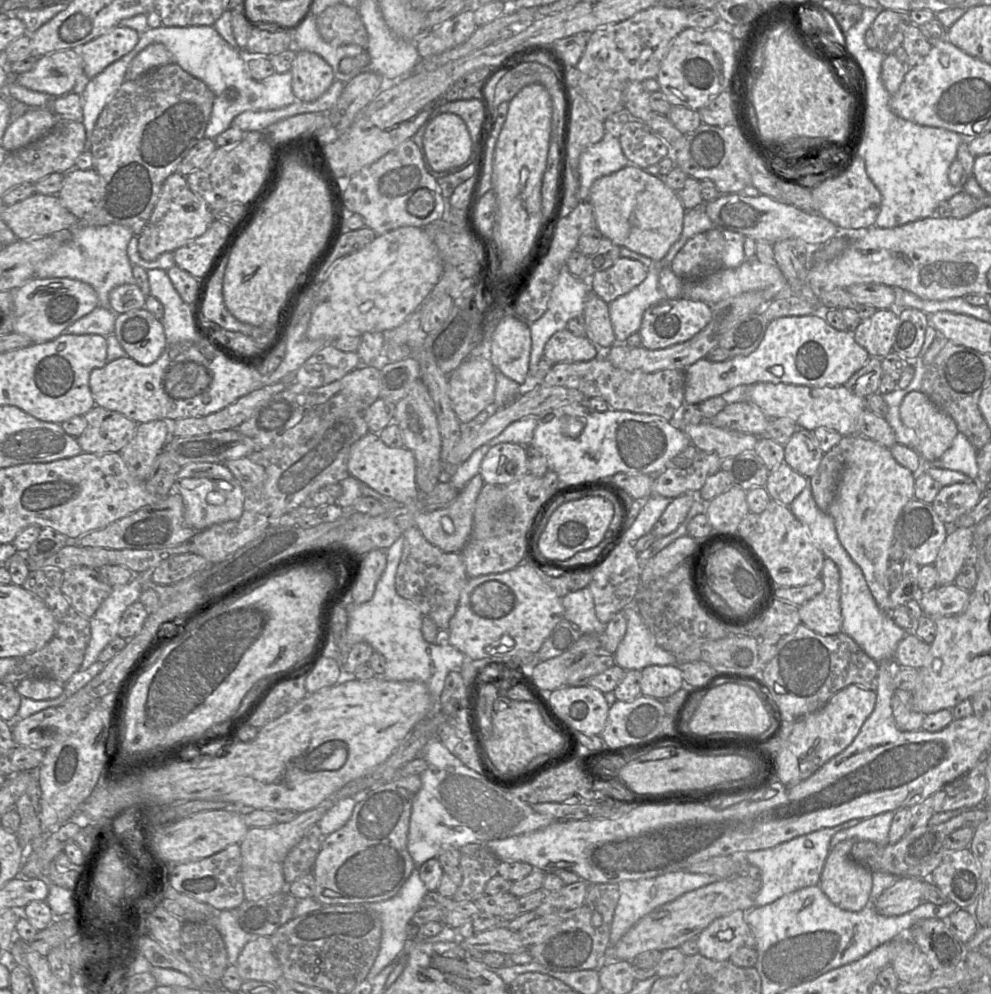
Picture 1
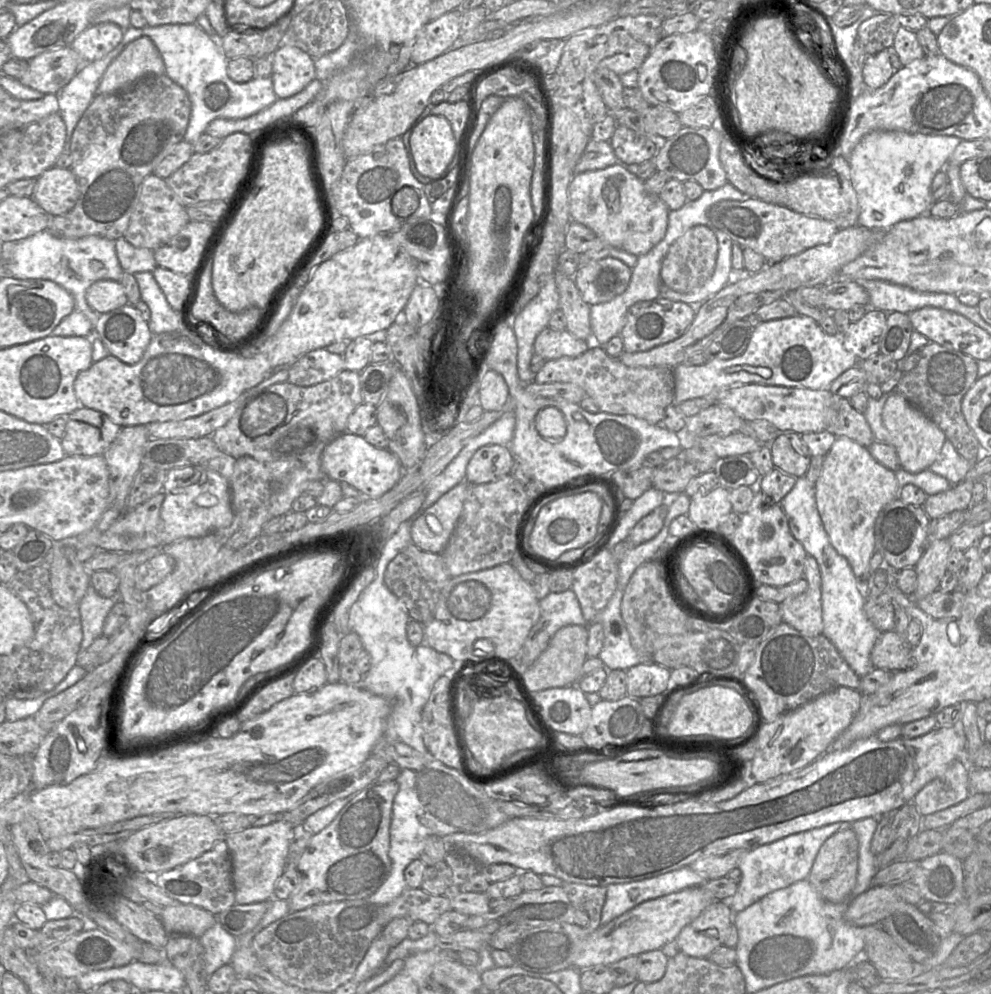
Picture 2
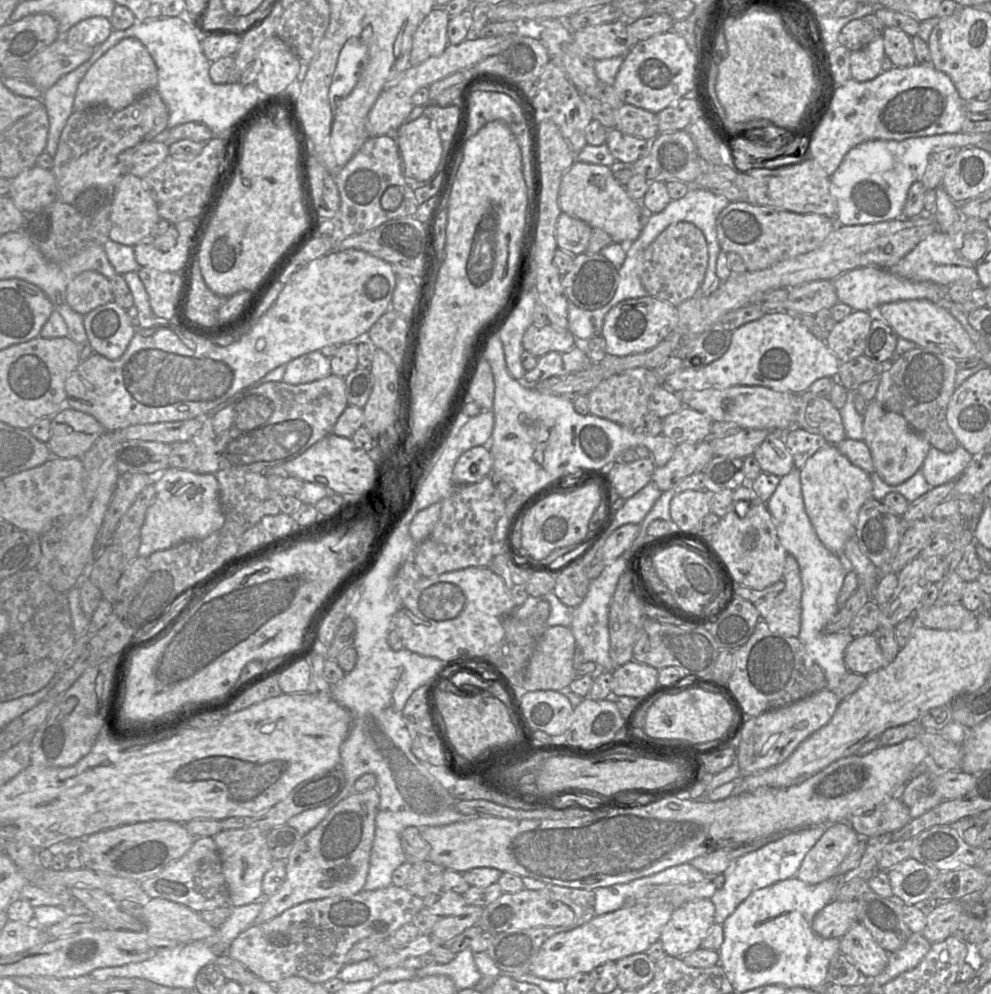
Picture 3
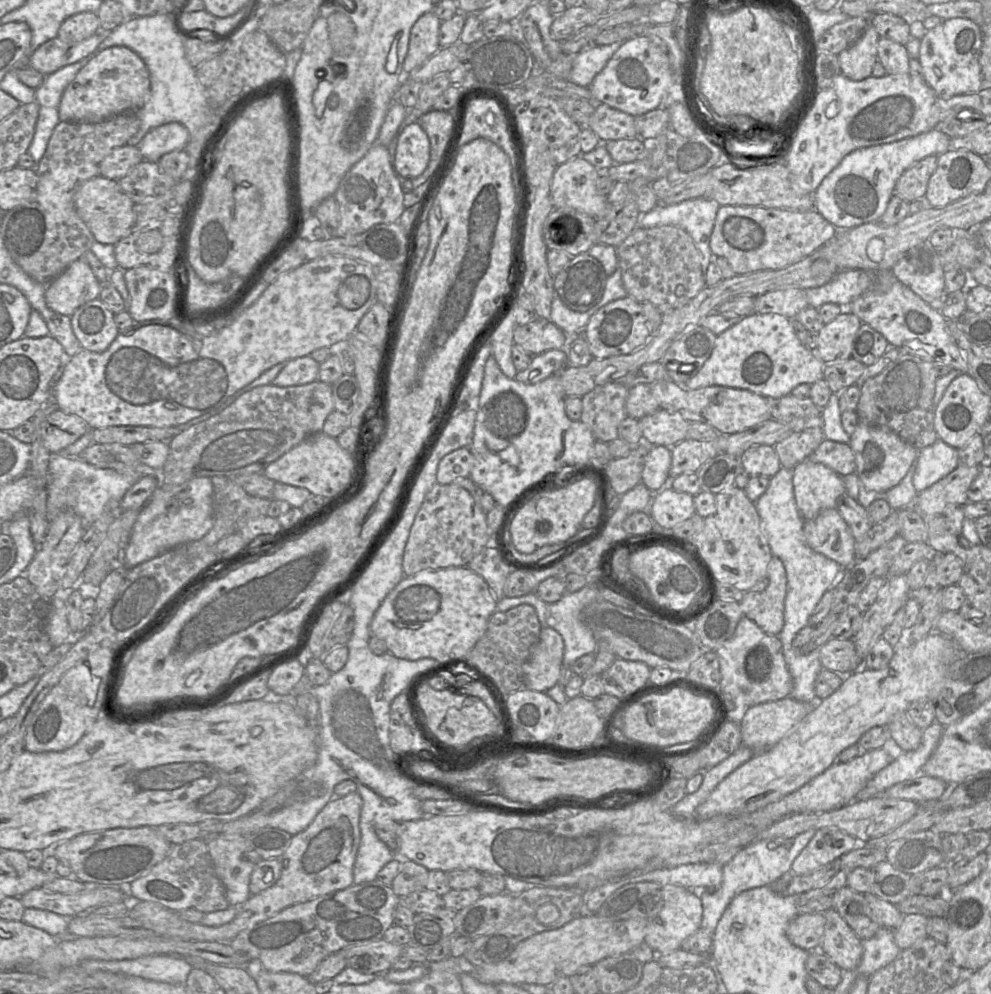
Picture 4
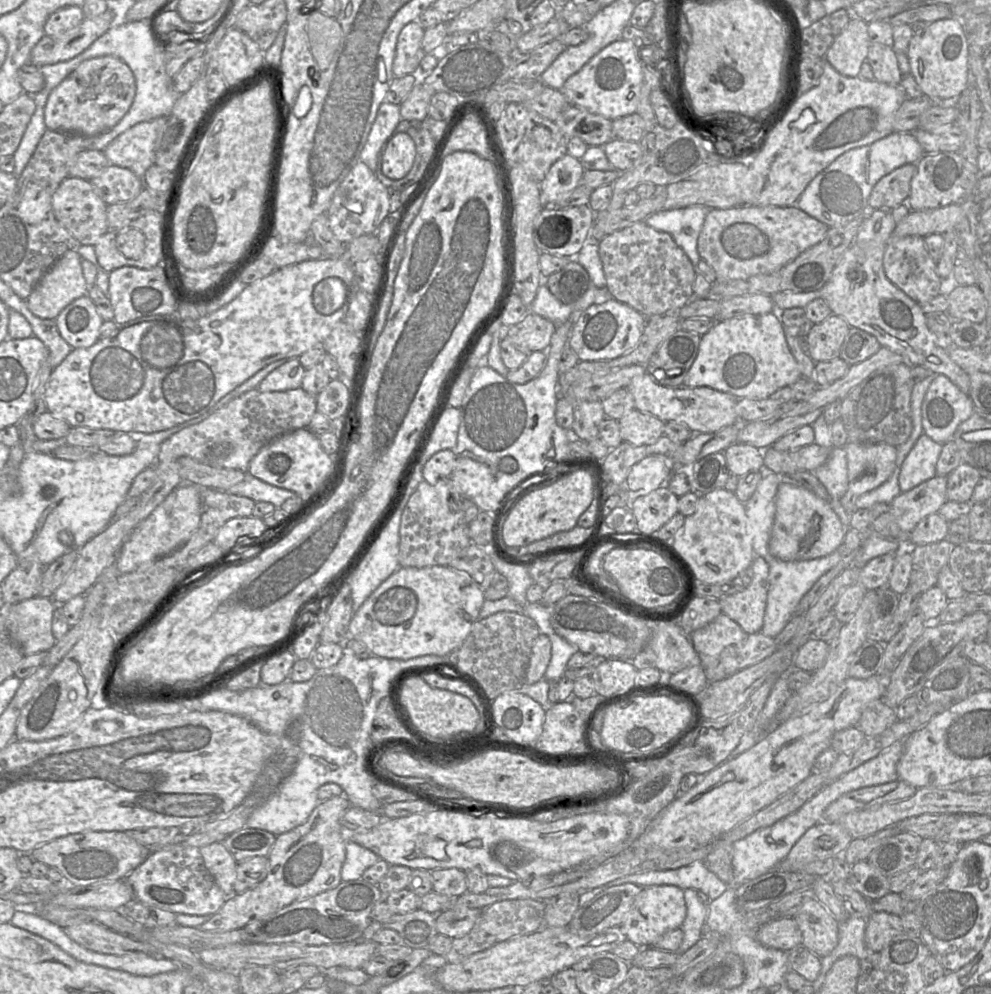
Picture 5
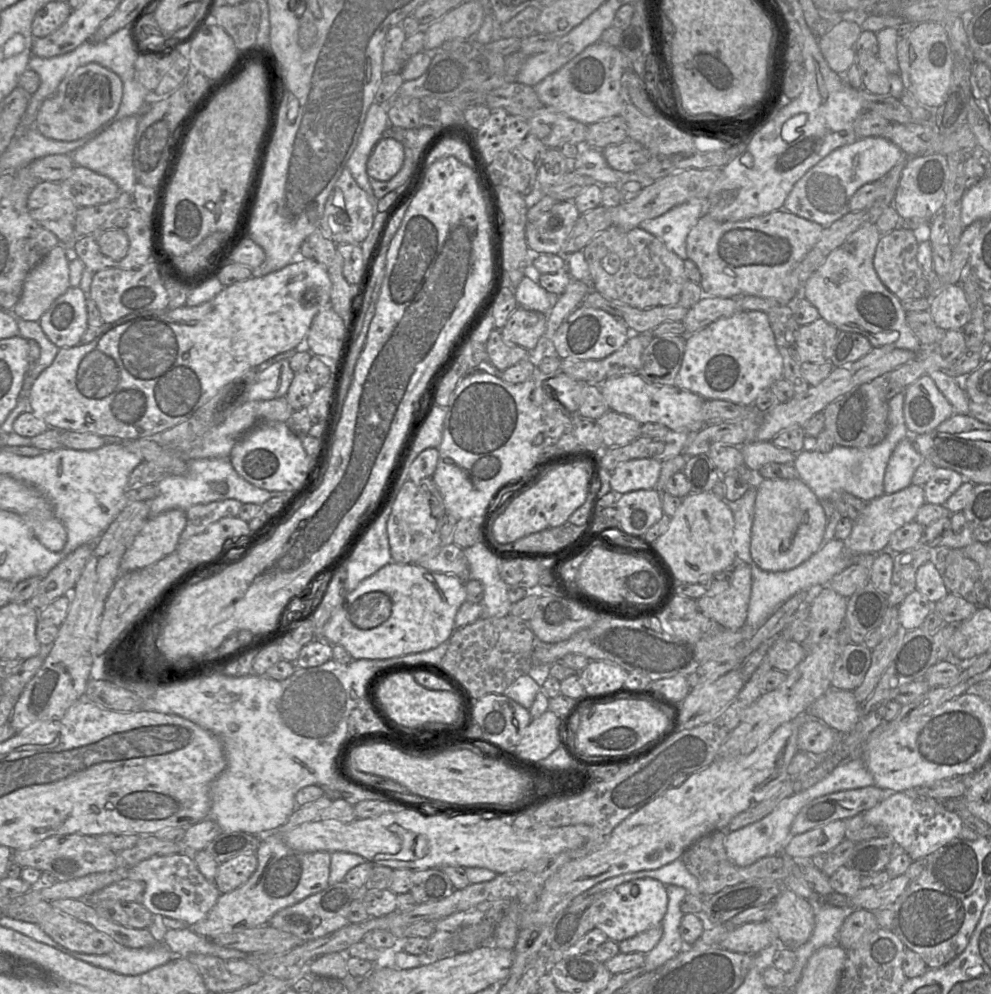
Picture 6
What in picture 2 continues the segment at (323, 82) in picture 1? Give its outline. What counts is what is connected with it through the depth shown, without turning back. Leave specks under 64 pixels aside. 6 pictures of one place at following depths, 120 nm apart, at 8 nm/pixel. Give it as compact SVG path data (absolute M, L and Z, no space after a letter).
M282 43L273 53L271 79L278 98L296 95L315 78L315 59L295 44Z

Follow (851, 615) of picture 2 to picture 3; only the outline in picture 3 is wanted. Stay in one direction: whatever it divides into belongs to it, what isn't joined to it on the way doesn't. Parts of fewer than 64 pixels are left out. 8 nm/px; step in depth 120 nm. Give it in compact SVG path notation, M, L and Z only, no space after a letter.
M798 468L792 469L788 474L780 477L778 486L766 501L766 506L776 526L781 544L788 554L796 559L800 569L802 583L801 627L797 637L807 653L824 671L827 680L826 689L834 692L840 680L849 673L844 662L844 652L854 637L847 631L826 634L823 629L840 609L837 599L849 569L847 564L844 564L839 556L818 538L805 510Z

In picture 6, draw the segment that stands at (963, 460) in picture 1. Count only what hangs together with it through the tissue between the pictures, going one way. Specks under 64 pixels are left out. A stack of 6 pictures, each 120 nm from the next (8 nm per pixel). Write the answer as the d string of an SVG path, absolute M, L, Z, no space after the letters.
M911 439L901 440L894 448L886 466L883 480L885 494L892 494L910 486L915 470L924 460Z

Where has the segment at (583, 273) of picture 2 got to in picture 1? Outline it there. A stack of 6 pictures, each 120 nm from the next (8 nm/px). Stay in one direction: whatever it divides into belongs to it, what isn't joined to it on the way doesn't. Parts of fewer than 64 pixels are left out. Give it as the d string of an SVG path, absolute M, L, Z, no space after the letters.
M620 257L610 268L590 277L588 285L591 292L609 304L641 284L646 276L647 267L641 262Z

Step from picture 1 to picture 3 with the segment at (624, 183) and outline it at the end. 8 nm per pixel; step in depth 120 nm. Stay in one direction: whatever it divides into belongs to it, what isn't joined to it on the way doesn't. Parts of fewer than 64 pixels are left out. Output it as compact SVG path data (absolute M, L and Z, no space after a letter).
M574 162L562 177L558 202L562 212L586 222L592 228L604 230L615 243L633 242L647 221L648 211L641 202L628 196L624 186L615 179L613 170L604 165Z

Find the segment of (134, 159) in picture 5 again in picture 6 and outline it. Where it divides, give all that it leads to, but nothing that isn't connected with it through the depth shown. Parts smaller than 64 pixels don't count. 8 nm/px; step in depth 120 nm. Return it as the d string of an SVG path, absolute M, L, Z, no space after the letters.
M140 115L124 117L87 144L70 153L75 166L88 168L106 176L118 185L122 193L133 194L134 186L137 184L133 166L134 137L140 117Z

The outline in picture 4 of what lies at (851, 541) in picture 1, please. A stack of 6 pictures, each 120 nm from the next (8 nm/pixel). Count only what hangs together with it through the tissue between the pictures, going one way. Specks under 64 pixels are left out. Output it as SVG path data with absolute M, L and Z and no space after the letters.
M807 458L794 467L792 475L796 505L805 521L815 518L823 510L836 508L839 497L846 492L842 475Z

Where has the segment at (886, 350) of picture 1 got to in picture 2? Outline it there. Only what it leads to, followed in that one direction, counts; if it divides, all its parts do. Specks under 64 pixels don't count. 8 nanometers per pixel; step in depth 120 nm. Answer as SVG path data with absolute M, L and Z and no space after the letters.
M869 308L856 322L851 322L844 333L840 333L843 346L858 359L866 359L879 353L881 335L886 328L886 313Z

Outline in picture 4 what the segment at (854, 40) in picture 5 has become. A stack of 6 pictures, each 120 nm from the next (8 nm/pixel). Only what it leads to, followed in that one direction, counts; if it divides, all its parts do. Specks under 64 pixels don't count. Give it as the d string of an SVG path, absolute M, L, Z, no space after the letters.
M868 25L856 42L837 55L841 74L853 81L870 77L874 64L878 61L879 38L876 29Z

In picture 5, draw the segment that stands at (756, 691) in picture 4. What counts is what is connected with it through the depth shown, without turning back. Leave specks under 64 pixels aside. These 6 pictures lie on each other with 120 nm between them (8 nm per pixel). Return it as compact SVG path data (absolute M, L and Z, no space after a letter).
M723 613L689 635L709 682L716 682L715 669L724 648L745 640L747 636L739 624Z

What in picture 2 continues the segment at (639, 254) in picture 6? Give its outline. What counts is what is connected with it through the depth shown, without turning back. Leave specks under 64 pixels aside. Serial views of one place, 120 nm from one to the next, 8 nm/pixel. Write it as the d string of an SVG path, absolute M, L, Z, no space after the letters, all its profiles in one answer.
M705 225L689 228L676 239L662 261L661 282L670 289L687 293L703 285L712 275L718 255L718 241L714 232Z

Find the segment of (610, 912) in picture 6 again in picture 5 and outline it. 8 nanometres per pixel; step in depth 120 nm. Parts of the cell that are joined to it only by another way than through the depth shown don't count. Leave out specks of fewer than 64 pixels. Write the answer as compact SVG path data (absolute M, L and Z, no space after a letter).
M650 885L633 898L619 928L626 940L641 948L654 948L658 940L668 931L680 929L687 913L683 889L674 885Z

